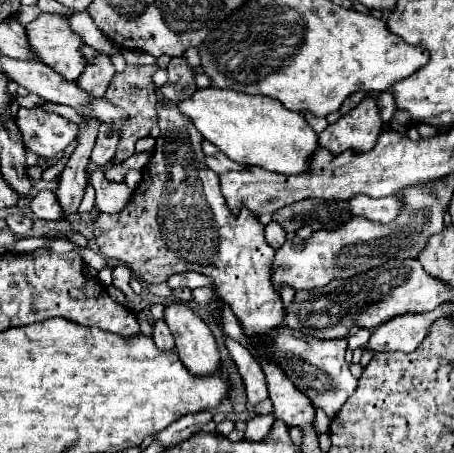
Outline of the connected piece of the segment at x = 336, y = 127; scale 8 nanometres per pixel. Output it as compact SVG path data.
M369 95L355 109L319 133L319 147L329 149L333 155L341 155L343 151L365 153L381 135L381 127L377 101Z

